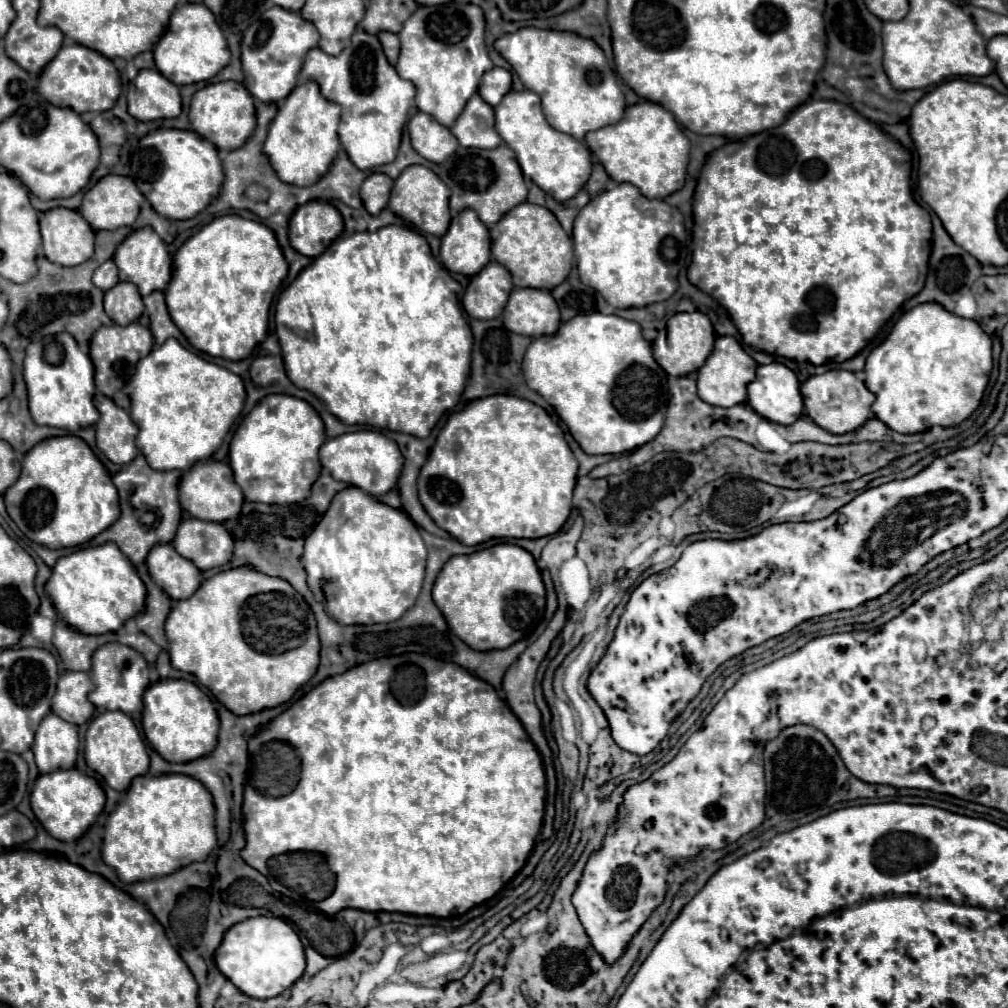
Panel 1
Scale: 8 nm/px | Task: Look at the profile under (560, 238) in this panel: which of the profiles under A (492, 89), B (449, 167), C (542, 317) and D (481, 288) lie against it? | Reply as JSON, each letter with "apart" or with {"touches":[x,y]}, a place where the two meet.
{"A":"apart","B":{"touches":[507,212]},"C":{"touches":[531,288]},"D":{"touches":[508,270]}}

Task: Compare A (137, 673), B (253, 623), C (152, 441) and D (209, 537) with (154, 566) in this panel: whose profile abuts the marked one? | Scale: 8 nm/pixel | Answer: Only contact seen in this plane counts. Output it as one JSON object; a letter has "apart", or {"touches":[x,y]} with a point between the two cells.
{"A":"apart","B":{"touches":[191,594]},"C":"apart","D":{"touches":[185,557]}}

